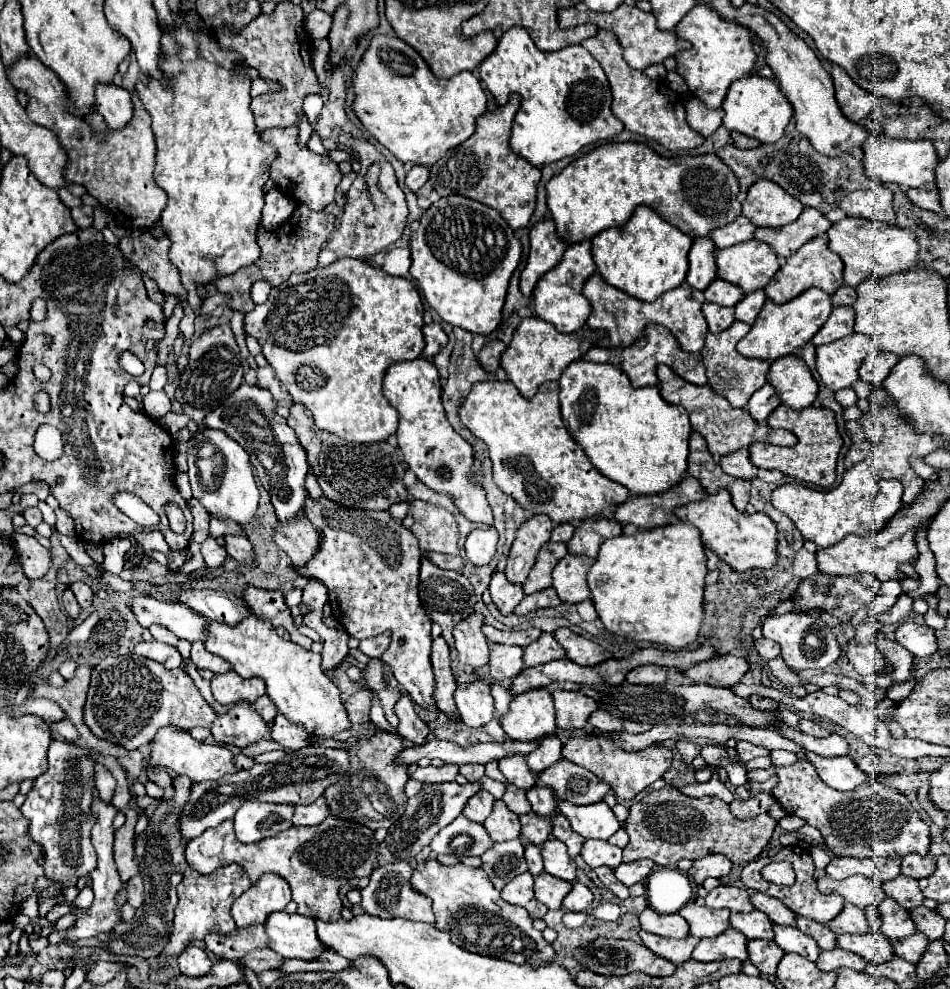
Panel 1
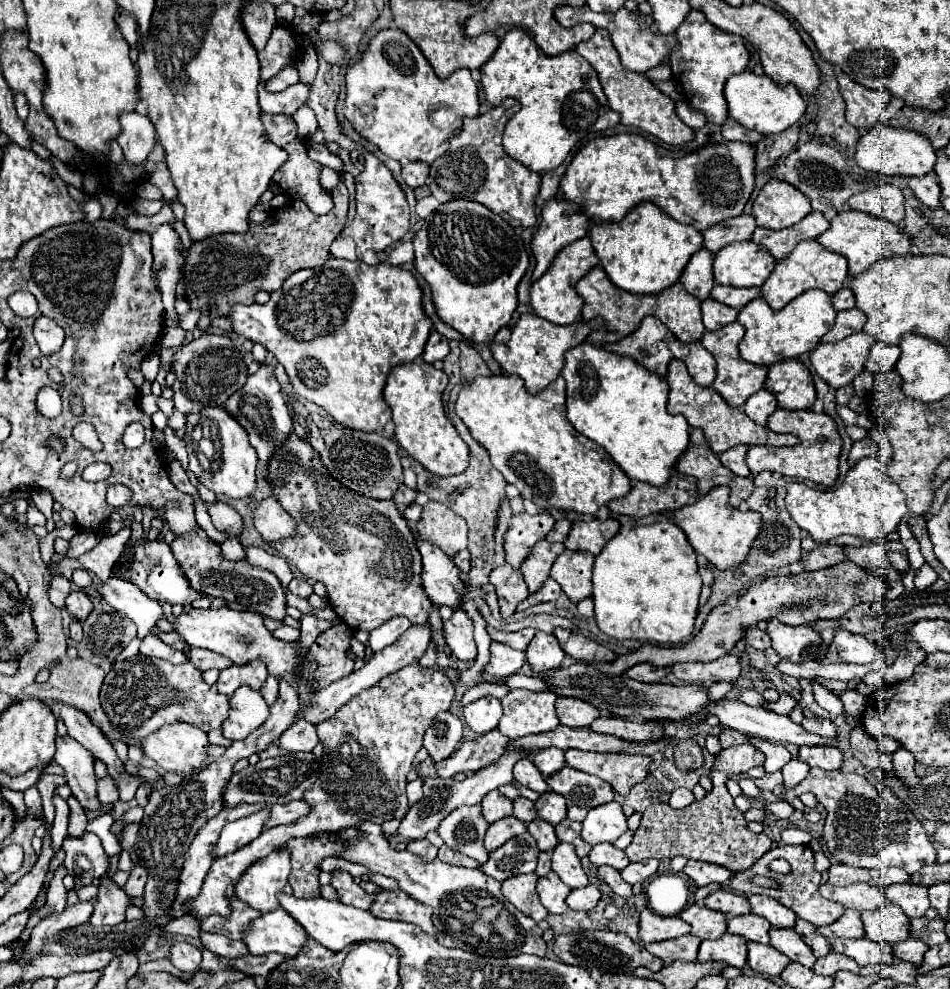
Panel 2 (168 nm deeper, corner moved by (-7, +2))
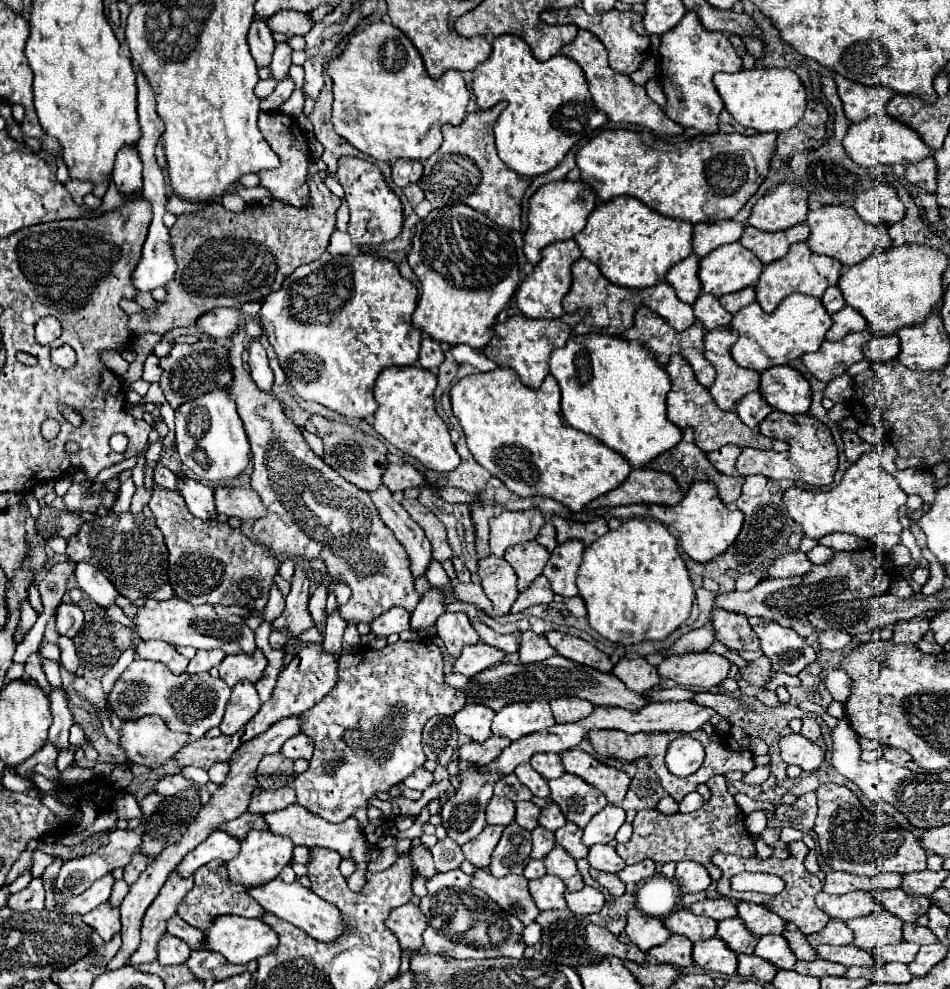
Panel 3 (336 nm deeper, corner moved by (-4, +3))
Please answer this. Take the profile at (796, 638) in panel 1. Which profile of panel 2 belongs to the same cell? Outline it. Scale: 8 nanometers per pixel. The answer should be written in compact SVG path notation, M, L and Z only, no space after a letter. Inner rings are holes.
M771 619L767 625L767 635L773 641L773 649L791 663L817 661L827 655L827 647L821 635L809 625L785 625L777 619Z

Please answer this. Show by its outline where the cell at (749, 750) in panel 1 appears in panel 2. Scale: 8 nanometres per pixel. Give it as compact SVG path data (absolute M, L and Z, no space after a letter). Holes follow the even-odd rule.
M751 743L723 749L713 761L713 769L711 769L713 789L701 801L695 801L693 805L683 809L673 809L669 803L653 803L651 807L645 809L641 817L641 825L635 831L633 843L625 849L629 861L643 861L649 857L673 859L675 855L685 855L687 859L699 859L699 861L723 865L733 873L749 869L757 859L761 859L771 849L771 839L767 837L767 833L755 835L747 831L743 813L735 807L726 782L733 775L746 773L751 767L763 763L765 763L763 751L759 751Z

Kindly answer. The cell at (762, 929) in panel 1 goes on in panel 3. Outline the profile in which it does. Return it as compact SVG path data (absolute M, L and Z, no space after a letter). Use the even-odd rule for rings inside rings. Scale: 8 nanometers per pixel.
M728 918L728 920L718 922L716 936L720 940L724 940L726 946L730 950L734 950L736 954L752 954L754 952L756 936L750 936L750 932L746 932L746 928L742 928L742 920L738 920L738 918Z

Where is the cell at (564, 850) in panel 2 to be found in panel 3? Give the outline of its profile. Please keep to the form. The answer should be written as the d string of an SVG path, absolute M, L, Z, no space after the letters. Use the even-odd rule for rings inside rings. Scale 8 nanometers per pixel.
M556 846L556 848L546 856L544 864L546 864L546 872L552 874L552 876L562 878L568 890L582 890L582 888L584 888L582 876L580 876L580 872L578 872L578 868L576 868L576 860L574 860L564 848L558 848L558 846Z

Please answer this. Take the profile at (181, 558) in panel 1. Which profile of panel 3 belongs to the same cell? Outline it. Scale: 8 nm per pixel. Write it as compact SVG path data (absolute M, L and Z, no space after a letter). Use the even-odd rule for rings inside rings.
M154 484L148 506L166 540L168 580L176 598L190 604L246 606L258 612L264 610L270 580L274 580L278 572L278 560L270 550L244 536L240 530L230 528L228 522L218 524L212 518L198 520L190 516L176 490Z

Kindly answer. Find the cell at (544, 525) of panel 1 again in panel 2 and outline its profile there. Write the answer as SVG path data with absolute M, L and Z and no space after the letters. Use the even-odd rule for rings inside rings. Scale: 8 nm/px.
M549 511L537 515L519 513L511 519L509 531L505 535L505 559L513 569L521 569L523 561L531 555L531 549L537 541L545 539L553 529L555 519Z

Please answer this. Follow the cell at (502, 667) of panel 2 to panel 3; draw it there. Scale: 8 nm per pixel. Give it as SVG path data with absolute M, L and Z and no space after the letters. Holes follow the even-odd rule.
M484 642L474 644L474 646L466 646L454 662L454 672L460 672L470 678L470 676L502 662L502 658L504 658L504 654L498 652L498 648L490 648Z

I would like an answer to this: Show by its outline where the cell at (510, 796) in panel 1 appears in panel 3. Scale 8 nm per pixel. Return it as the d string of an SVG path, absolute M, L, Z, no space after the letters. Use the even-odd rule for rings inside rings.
M518 802L516 804L516 822L526 828L526 830L534 830L534 826L538 826L538 816L540 816L540 808L532 802Z

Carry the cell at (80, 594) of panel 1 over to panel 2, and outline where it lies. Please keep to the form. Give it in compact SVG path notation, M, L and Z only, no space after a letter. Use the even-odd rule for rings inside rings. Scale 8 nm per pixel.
M77 589L77 591L69 593L69 597L65 601L65 607L73 613L73 617L77 617L79 621L85 621L87 615L91 613L91 609L93 609L93 603L91 603L91 599L85 591Z

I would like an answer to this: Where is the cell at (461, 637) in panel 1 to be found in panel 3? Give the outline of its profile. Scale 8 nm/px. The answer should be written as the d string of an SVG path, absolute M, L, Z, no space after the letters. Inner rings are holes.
M444 612L438 618L438 636L442 638L448 654L454 658L460 656L464 646L478 644L480 640L464 612Z

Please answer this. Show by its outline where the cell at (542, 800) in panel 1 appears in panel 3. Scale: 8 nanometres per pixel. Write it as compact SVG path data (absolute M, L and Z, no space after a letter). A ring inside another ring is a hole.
M550 804L546 808L542 808L542 814L540 814L540 826L556 832L558 828L562 828L566 824L566 818L564 814L560 812L560 808L556 804Z

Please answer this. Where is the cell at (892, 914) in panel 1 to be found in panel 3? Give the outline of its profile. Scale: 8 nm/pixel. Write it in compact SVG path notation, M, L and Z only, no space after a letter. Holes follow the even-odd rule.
M886 910L872 912L858 920L848 920L846 926L854 932L854 946L868 952L878 946L902 942L902 922ZM890 928L894 928L894 932L888 932Z

